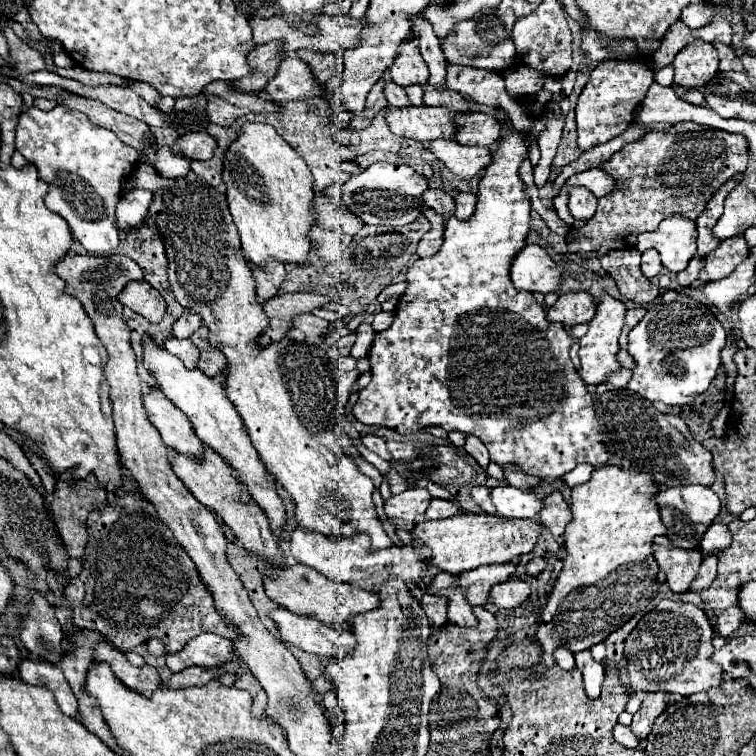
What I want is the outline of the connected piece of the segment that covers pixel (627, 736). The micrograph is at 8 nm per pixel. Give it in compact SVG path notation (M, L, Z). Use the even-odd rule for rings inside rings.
M620 723L614 727L614 739L628 749L640 749L642 747L642 741L630 731L630 727L620 725Z

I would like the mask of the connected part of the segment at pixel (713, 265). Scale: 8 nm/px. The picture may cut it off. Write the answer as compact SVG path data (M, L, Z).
M742 235L724 239L716 251L712 251L704 257L706 265L700 271L700 279L702 281L718 281L718 279L728 277L738 267L738 263L744 257L748 257L748 253L750 253L750 247Z

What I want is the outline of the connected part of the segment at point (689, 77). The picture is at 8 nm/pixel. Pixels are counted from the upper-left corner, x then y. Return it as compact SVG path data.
M696 39L676 55L674 69L674 83L682 89L704 87L718 73L718 53L714 45Z

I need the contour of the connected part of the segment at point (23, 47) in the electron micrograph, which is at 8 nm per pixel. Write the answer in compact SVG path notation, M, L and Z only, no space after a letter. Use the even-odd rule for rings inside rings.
M10 27L4 29L4 35L6 35L8 45L10 45L10 55L16 61L16 73L24 75L24 73L40 71L46 67L44 55L38 49L26 45L20 37L16 37L16 33Z

